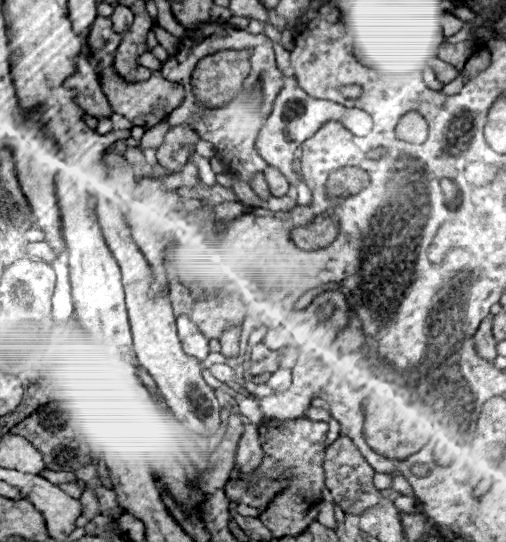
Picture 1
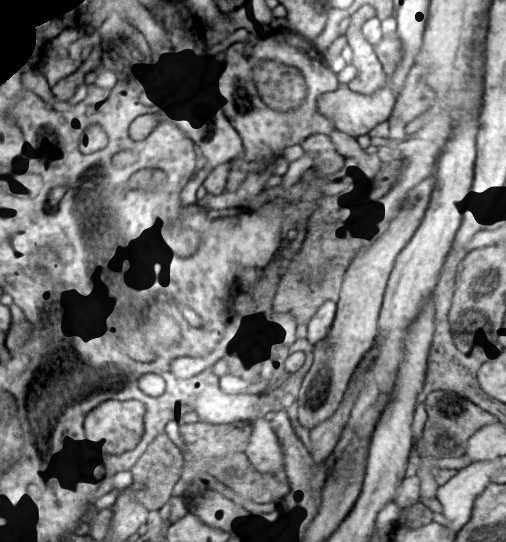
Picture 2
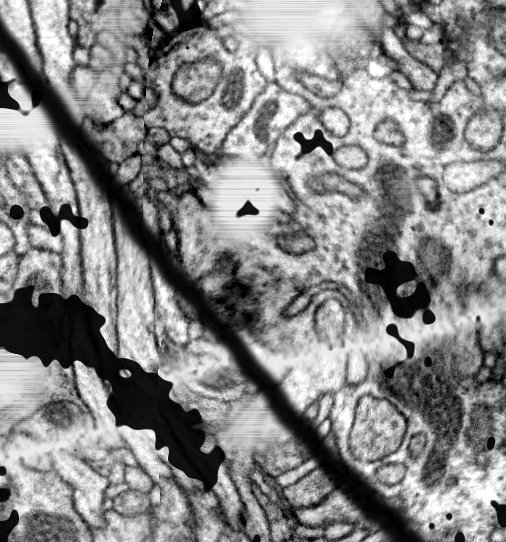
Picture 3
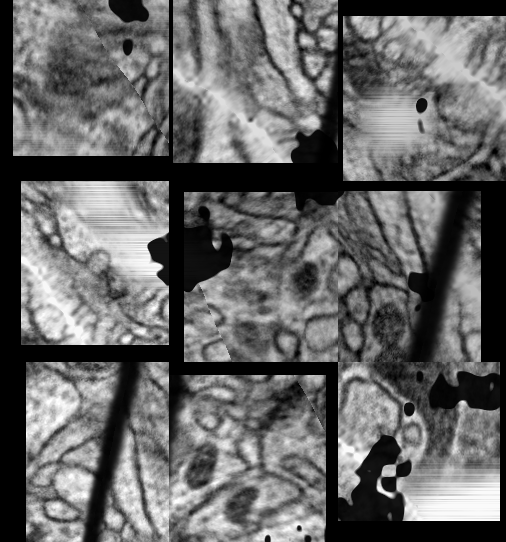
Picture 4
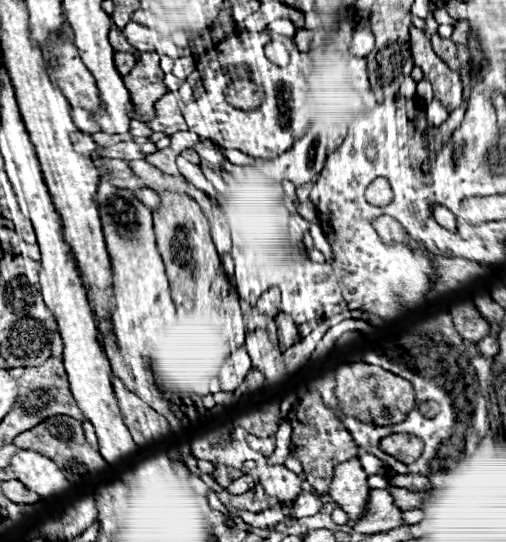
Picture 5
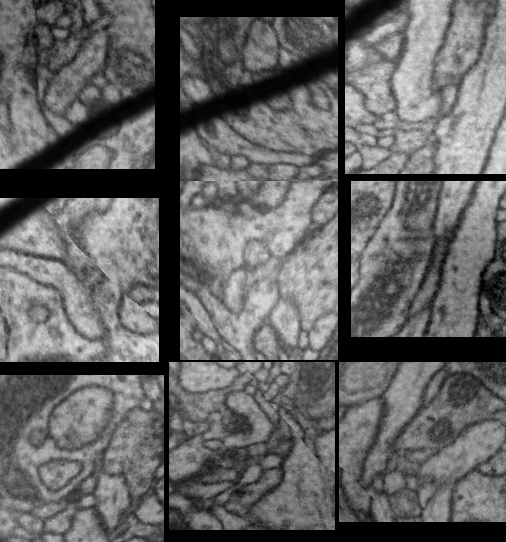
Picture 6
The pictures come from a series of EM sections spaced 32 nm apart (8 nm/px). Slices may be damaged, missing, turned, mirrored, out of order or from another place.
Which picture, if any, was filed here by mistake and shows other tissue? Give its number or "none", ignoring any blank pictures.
none

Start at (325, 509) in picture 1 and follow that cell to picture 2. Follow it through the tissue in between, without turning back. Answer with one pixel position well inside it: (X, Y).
(178, 509)

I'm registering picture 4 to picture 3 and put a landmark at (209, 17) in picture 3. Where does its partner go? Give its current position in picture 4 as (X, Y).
(192, 390)

